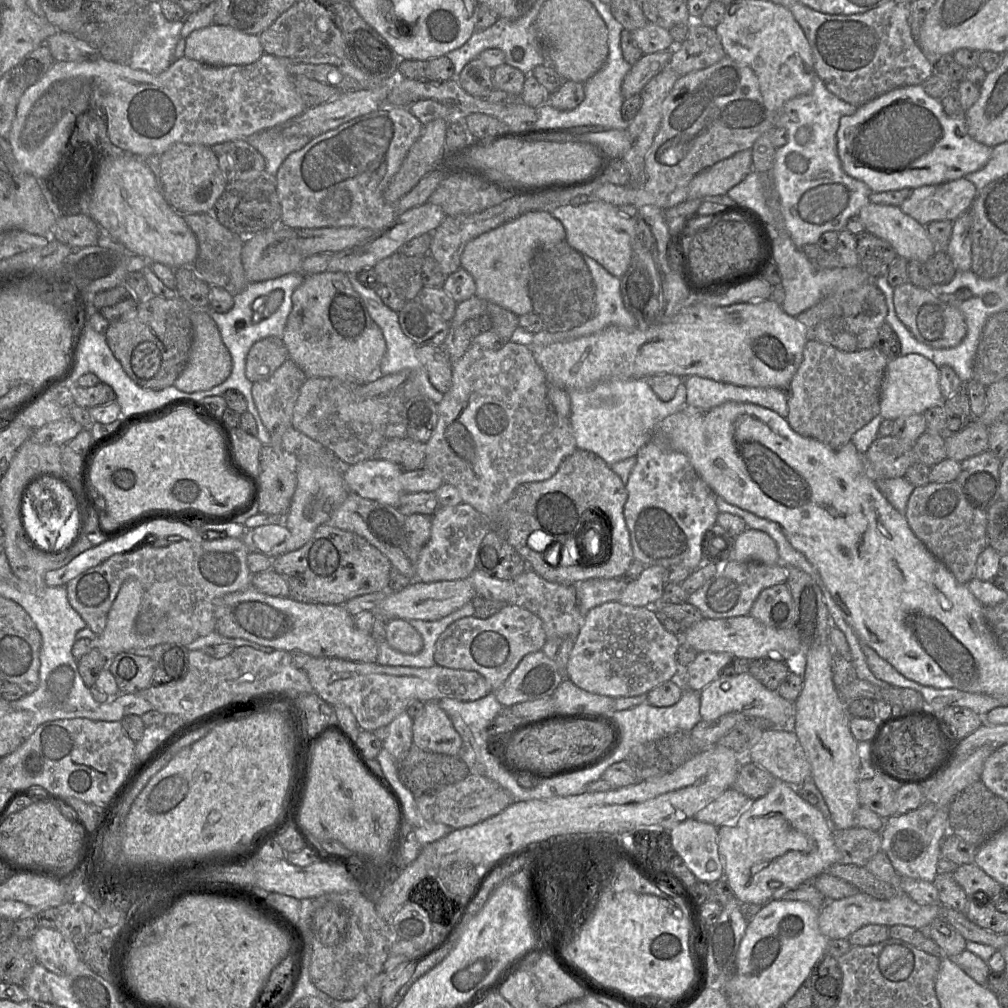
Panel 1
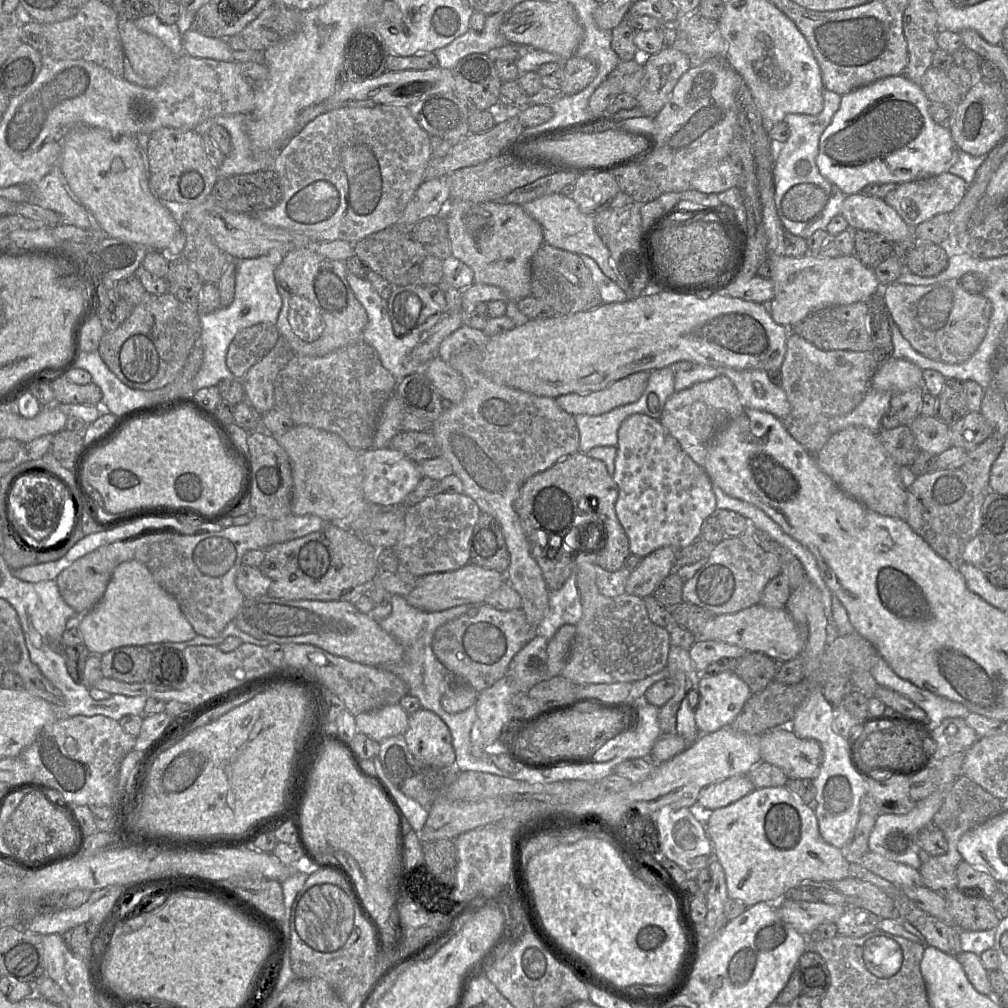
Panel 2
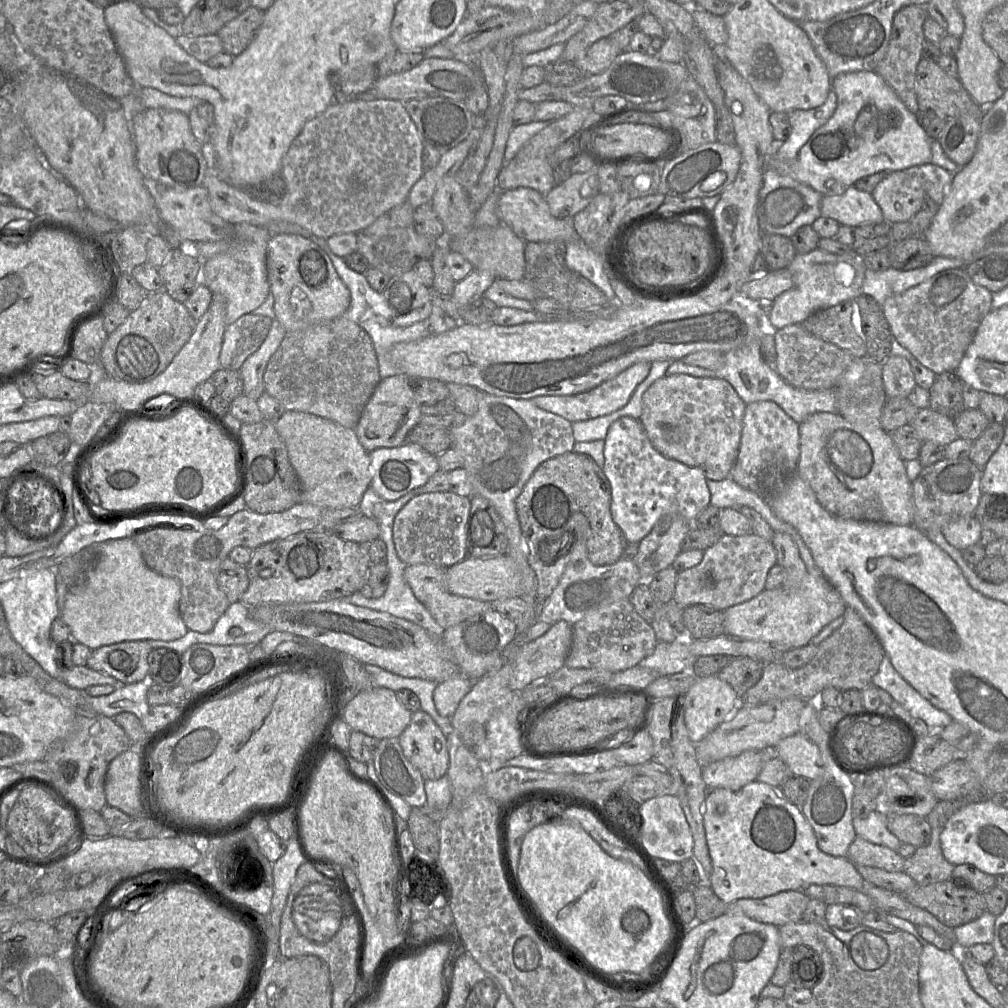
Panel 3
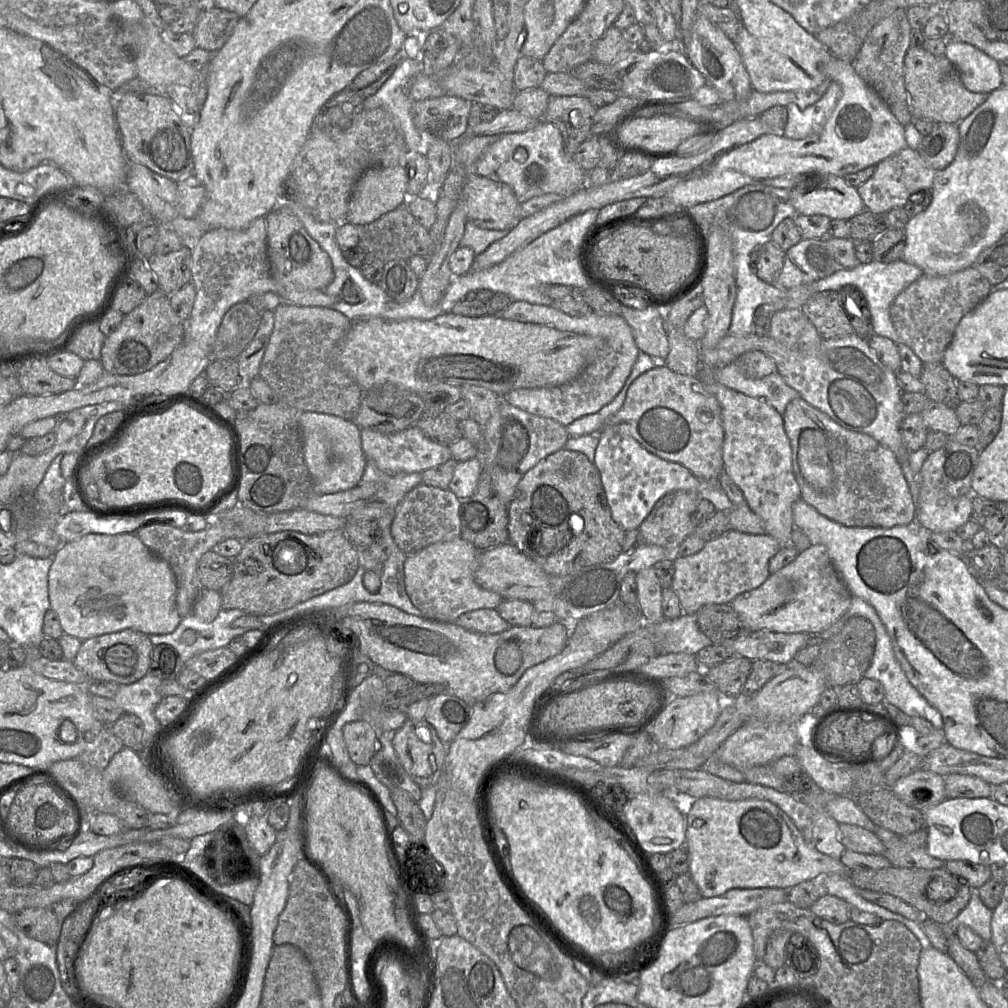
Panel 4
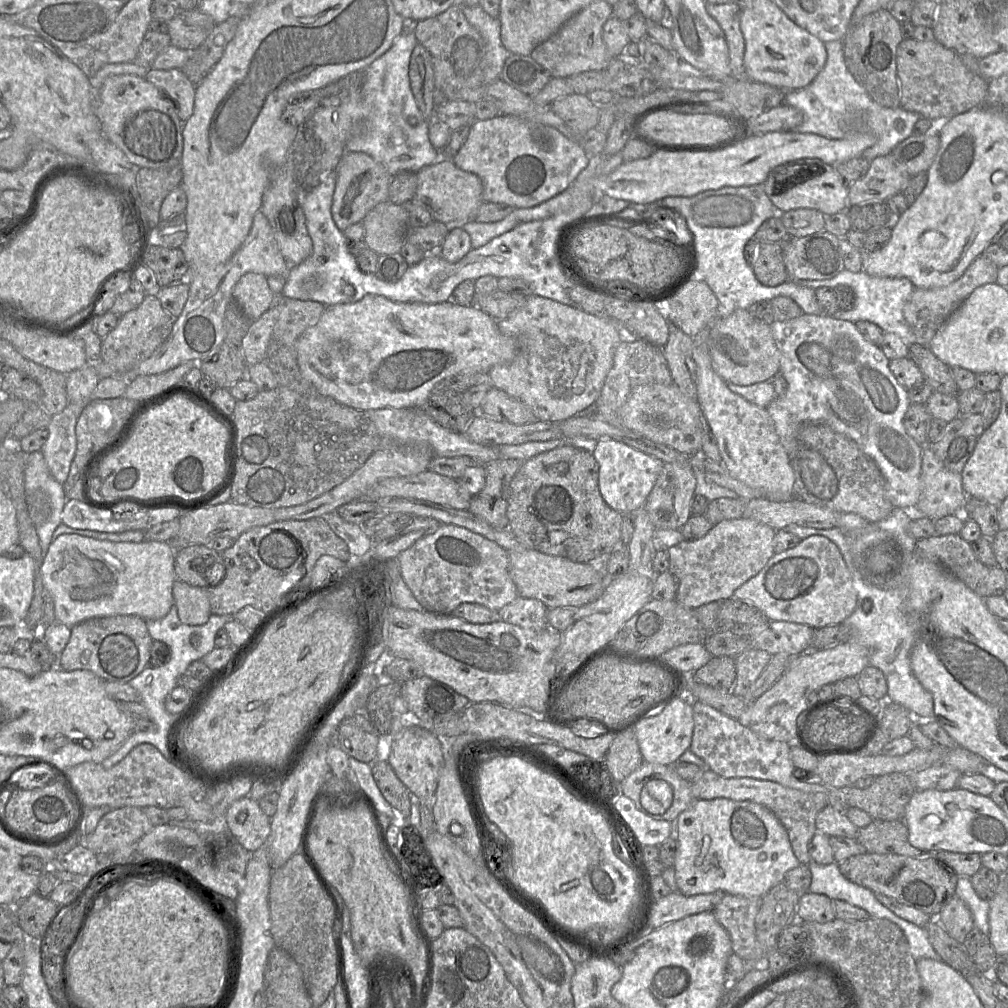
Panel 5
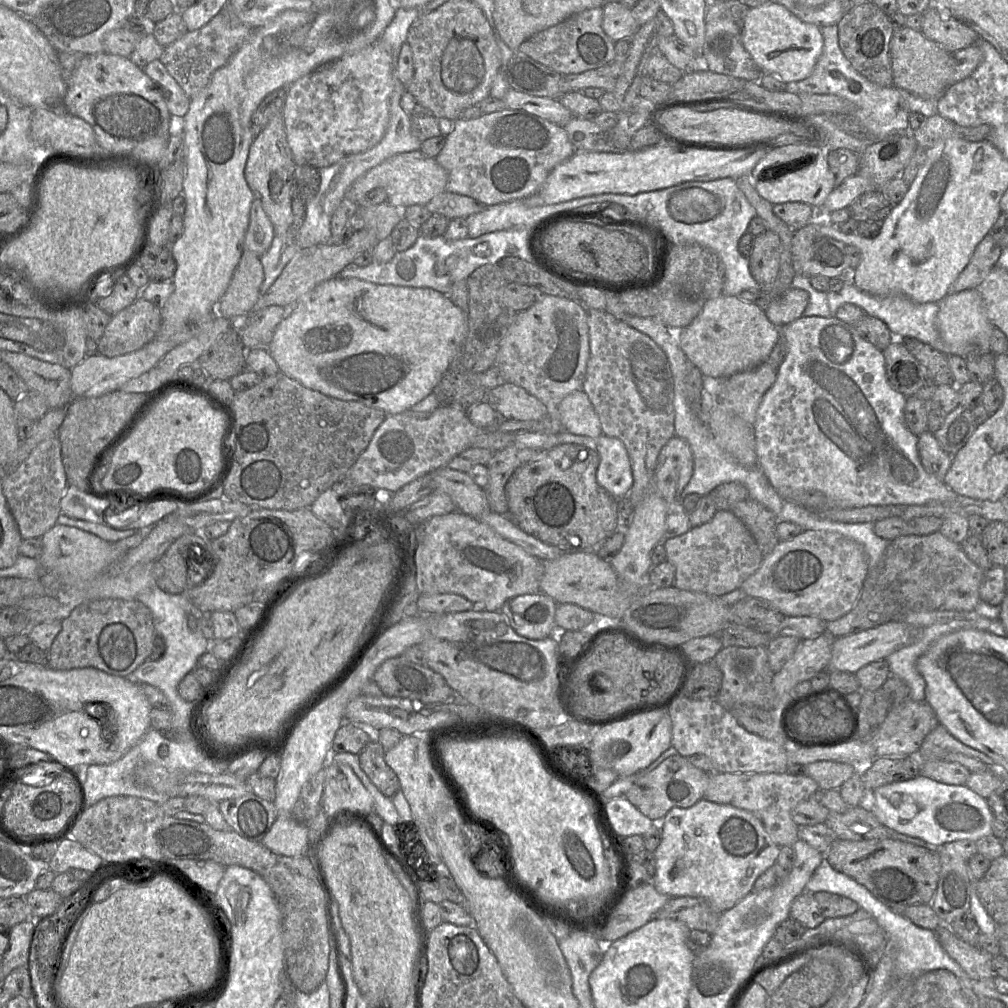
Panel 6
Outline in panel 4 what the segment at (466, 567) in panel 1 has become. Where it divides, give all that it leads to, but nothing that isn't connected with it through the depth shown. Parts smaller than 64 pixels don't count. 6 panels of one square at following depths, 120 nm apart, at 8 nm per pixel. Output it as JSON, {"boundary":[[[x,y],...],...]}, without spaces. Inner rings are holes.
{"boundary":[[[420,484],[406,494],[397,505],[391,522],[391,535],[397,547],[407,555],[438,542],[453,540],[461,536],[461,500],[449,489]]]}

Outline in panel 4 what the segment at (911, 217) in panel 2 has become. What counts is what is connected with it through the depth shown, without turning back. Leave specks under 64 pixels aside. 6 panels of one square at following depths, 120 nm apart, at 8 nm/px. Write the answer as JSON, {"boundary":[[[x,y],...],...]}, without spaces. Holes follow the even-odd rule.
{"boundary":[[[904,148],[879,162],[874,174],[857,187],[857,191],[868,210],[885,214],[895,207],[904,207],[912,194],[925,189],[932,190],[936,173],[916,150]]]}

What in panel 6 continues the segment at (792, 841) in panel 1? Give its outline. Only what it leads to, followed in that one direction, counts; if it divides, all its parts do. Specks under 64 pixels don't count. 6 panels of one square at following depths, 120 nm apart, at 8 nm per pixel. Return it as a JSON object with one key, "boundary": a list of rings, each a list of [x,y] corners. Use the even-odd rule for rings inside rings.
{"boundary":[[[704,798],[688,808],[672,808],[664,817],[662,841],[654,853],[656,860],[656,873],[653,877],[653,885],[656,890],[669,897],[699,897],[708,900],[717,913],[724,913],[726,910],[735,906],[741,899],[749,894],[754,887],[757,878],[768,868],[776,863],[779,855],[779,848],[765,831],[761,821],[750,812],[730,805],[717,804]]]}

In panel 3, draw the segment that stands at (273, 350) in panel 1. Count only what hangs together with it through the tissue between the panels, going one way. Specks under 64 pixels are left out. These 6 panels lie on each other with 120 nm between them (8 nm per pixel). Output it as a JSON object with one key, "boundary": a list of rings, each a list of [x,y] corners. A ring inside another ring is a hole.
{"boundary":[[[247,313],[227,325],[220,350],[220,366],[239,371],[244,361],[267,338],[272,319],[254,313]]]}

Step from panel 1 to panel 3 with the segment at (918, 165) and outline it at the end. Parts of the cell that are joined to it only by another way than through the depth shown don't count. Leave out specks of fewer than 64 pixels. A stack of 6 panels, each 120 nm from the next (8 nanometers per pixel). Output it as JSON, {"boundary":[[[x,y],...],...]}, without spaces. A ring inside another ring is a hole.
{"boundary":[[[859,71],[851,73],[842,73],[831,80],[831,87],[837,95],[837,107],[835,112],[830,117],[830,119],[818,128],[810,137],[810,139],[805,143],[805,145],[800,149],[797,158],[794,161],[784,161],[778,158],[776,154],[772,154],[766,163],[766,168],[777,171],[781,175],[789,175],[795,180],[809,186],[816,192],[820,193],[822,196],[826,196],[826,189],[824,188],[826,182],[829,179],[834,179],[841,183],[845,187],[853,186],[853,184],[860,178],[875,174],[878,172],[893,172],[904,170],[913,166],[923,165],[931,163],[932,152],[931,152],[931,141],[936,139],[931,139],[921,127],[918,122],[917,114],[912,113],[905,104],[901,101],[895,91],[887,84],[887,82],[875,71]]]}

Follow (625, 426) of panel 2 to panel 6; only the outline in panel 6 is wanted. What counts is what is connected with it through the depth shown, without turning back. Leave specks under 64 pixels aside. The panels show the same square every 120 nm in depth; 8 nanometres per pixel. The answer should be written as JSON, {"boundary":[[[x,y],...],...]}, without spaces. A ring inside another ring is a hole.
{"boundary":[[[601,434],[596,439],[595,449],[600,457],[596,472],[599,486],[616,500],[627,497],[633,486],[633,474],[623,442]]]}

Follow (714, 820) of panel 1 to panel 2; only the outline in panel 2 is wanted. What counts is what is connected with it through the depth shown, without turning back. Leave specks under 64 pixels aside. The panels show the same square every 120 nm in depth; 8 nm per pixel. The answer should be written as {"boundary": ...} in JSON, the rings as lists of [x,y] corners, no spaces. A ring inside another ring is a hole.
{"boundary":[[[747,775],[734,776],[706,786],[700,791],[698,804],[707,811],[728,806],[754,790]]]}

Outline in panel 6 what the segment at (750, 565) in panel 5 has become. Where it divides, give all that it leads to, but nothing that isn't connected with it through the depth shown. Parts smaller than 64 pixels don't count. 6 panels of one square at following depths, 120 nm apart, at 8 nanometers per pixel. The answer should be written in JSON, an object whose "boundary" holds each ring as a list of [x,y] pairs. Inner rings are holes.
{"boundary":[[[717,510],[707,523],[663,540],[666,559],[674,565],[674,586],[681,590],[722,596],[741,586],[760,567],[764,556],[744,523],[731,511]]]}

